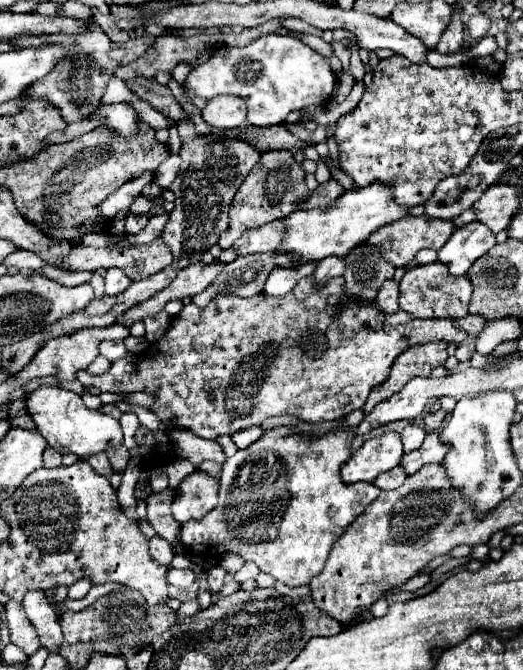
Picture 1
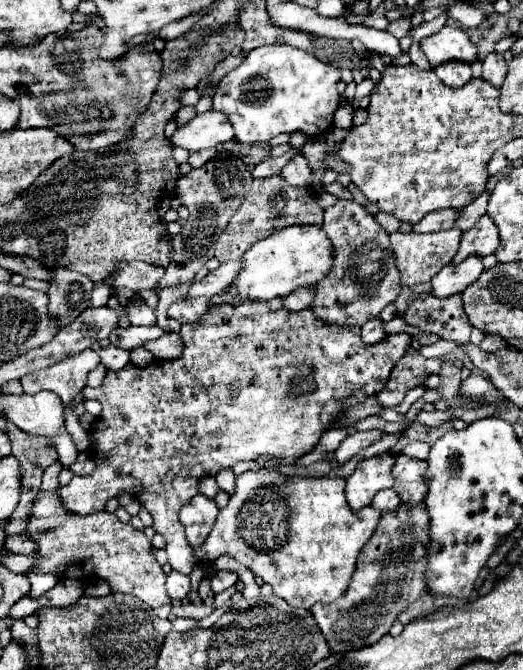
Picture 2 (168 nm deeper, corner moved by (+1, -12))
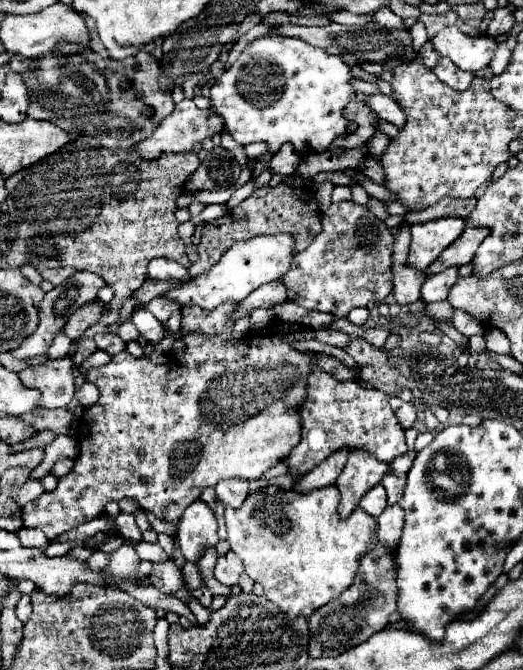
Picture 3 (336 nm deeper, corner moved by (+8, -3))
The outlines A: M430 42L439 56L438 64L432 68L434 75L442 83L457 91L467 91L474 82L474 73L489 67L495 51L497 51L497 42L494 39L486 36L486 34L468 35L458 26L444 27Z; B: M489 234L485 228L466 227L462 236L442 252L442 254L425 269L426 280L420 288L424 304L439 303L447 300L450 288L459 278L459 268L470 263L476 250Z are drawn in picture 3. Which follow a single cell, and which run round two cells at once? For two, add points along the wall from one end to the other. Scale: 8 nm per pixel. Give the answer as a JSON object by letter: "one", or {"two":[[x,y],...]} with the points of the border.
{"A":{"two":[[439,58],[447,57],[455,66],[473,74]]},"B":{"two":[[458,268],[456,266],[448,266],[427,276]]}}

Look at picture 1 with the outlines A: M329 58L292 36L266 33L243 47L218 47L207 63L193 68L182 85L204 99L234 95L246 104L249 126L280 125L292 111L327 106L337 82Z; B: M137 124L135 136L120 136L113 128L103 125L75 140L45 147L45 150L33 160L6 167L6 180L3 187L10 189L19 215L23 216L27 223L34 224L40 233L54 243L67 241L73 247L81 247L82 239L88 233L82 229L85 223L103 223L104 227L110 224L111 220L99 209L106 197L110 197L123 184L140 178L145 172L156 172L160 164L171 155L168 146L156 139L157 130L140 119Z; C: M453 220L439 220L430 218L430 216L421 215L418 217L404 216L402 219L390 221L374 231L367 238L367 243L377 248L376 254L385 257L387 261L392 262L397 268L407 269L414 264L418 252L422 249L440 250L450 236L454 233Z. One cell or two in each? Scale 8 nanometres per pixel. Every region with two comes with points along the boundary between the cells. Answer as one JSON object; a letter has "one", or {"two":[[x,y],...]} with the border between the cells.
{"A":"one","B":"one","C":"one"}

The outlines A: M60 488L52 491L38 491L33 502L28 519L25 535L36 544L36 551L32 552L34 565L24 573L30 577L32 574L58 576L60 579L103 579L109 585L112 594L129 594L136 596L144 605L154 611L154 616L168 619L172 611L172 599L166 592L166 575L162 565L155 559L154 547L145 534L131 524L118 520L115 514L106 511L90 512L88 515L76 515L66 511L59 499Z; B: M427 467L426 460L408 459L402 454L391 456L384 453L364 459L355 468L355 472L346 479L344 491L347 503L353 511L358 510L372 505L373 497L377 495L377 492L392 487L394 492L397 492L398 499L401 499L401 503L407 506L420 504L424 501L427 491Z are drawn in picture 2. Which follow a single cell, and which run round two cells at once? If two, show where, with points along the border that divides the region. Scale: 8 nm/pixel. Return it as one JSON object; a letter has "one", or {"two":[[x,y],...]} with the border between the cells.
{"A":"one","B":{"two":[[396,456],[391,468],[392,487]]}}

